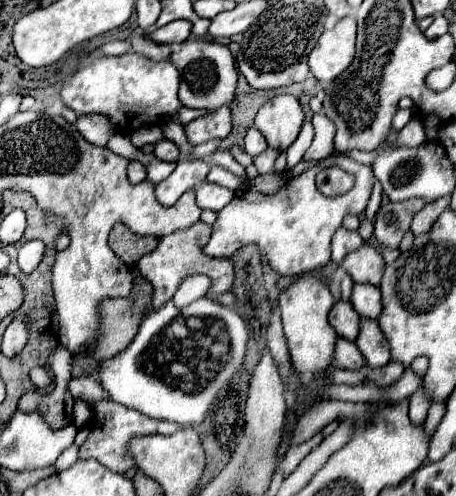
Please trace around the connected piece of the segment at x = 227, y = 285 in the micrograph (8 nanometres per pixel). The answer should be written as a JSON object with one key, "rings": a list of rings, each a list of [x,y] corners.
{"rings":[[[197,221],[195,225],[183,229],[183,231],[175,231],[171,235],[165,235],[159,239],[159,245],[155,247],[155,251],[147,253],[137,265],[143,271],[143,275],[151,281],[155,293],[153,293],[153,307],[159,309],[167,299],[173,297],[173,293],[177,291],[177,287],[181,285],[181,281],[189,275],[207,275],[211,279],[211,283],[215,283],[215,291],[231,291],[233,289],[233,281],[235,281],[235,271],[233,271],[233,261],[231,259],[219,259],[219,257],[209,257],[203,253],[205,243],[211,237],[211,225]]]}

